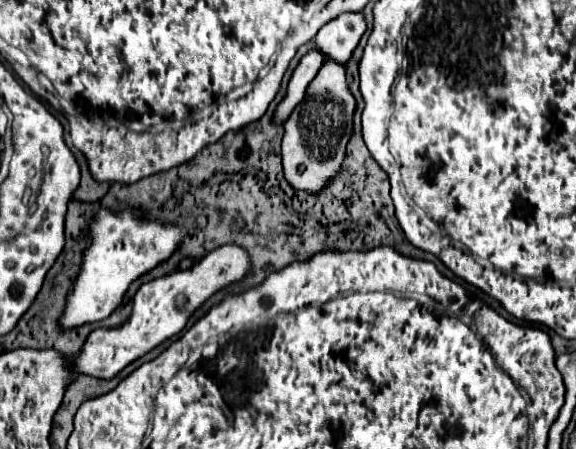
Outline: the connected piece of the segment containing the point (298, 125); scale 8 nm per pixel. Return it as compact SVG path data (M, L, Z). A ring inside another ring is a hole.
M327 61L309 83L305 99L285 121L285 135L281 141L283 173L293 189L319 195L337 177L345 159L345 147L353 135L355 105L355 97L347 85L345 65Z

